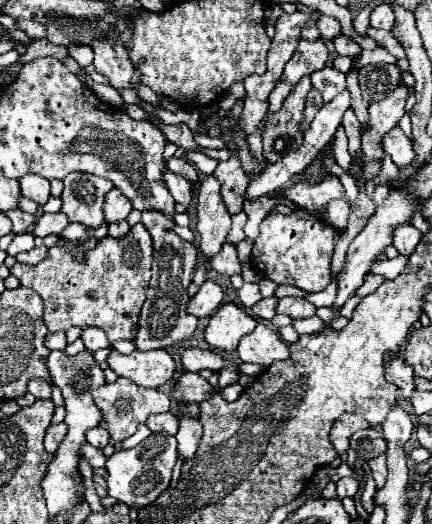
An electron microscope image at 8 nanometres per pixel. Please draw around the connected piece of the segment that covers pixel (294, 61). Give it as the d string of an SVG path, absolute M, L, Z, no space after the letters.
M300 39L296 53L286 63L284 73L278 79L278 85L274 85L274 89L270 93L266 117L274 115L282 107L282 103L286 101L286 97L292 93L294 85L304 75L312 75L316 69L326 67L326 61L328 61L328 47L326 47L326 43L322 39L316 39L316 41L304 41L304 39Z

